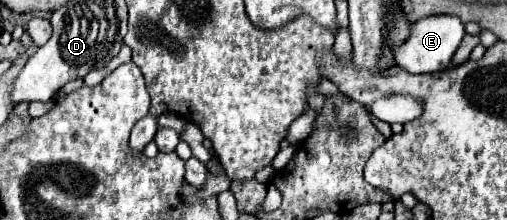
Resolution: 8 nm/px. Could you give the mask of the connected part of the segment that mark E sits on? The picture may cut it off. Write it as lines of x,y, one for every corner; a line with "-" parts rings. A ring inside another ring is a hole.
455,16
421,18
411,24
411,34
409,34
407,42
395,50
395,62
401,64
405,70
411,70
411,74
445,70
451,64
451,58
453,58
455,50
459,48
463,36
465,36
465,28
463,28
461,20

